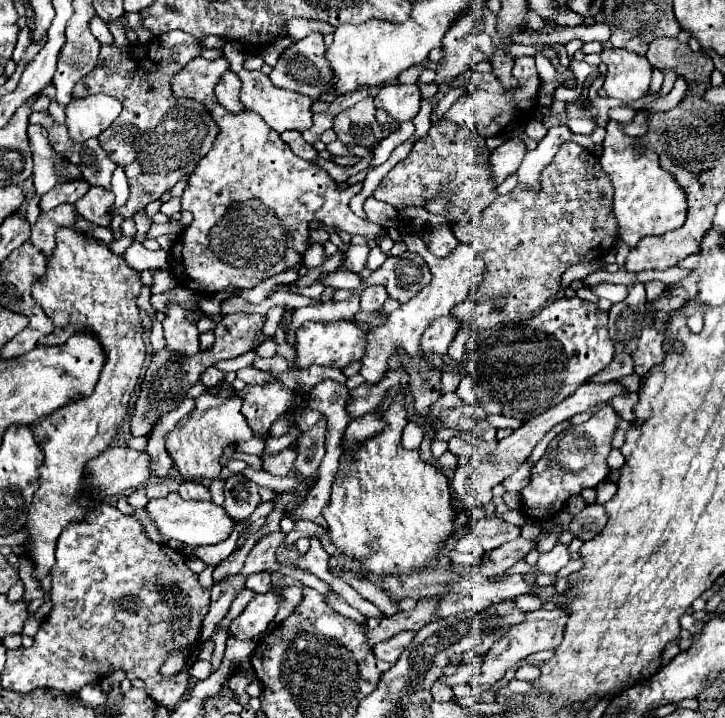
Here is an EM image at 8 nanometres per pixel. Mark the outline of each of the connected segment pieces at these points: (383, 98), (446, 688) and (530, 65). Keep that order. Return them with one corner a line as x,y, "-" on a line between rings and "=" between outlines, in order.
385,85
375,97
375,107
387,111
395,121
413,121
419,113
419,85
=
437,681
437,685
433,685
433,689
431,689
431,693
433,693
433,699
435,701
451,701
453,699
453,687
451,685
443,685
441,681
=
533,56
518,57
515,60
512,69
512,74
517,80
527,79
535,75
538,76
534,57

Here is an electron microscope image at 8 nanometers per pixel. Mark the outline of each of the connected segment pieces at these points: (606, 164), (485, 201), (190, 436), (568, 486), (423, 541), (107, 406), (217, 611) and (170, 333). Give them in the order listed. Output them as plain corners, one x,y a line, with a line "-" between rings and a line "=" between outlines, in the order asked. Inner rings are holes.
615,121
607,123
599,165
613,183
613,213
619,223
619,237
631,249
647,235
663,235
683,227
687,215
685,191
675,183
673,175
663,173
659,155
649,147
637,147
635,139
625,135
623,127
=
439,119
439,123
429,129
429,135
413,145
409,157
399,161
383,177
373,197
377,201
393,205
395,209
401,209
405,205
425,205
427,201
435,199
439,195
441,185
447,183
449,189
457,193
451,199
447,219
451,223
477,221
481,211
489,207
495,197
487,171
489,171
489,149
485,145
485,139
481,135
473,135
467,129
457,127
455,123
-
461,183
463,187
457,187
=
227,383
219,385
219,395
203,393
195,399
195,409
185,419
177,423
177,427
167,435
167,451
177,467
179,475
187,481
195,479
217,479
223,471
219,459
223,457
223,449
227,445
253,439
253,431
243,419
241,399
233,393
233,387
=
603,405
589,421
569,427
549,443
545,455
533,467
531,483
521,493
523,511
529,517
537,521
547,521
553,517
553,513
563,509
569,495
581,493
581,489
585,487
597,487
601,481
607,479
607,455
611,451
611,439
615,435
617,421
617,411
611,405
=
397,395
383,419
389,423
387,429
373,439
365,441
361,449
355,453
355,461
351,461
353,455
343,453
339,473
335,475
331,501
323,509
323,517
329,525
329,537
331,543
337,547
337,553
351,555
351,559
361,563
361,571
377,585
383,585
383,579
387,575
407,575
413,571
421,571
431,567
439,553
445,549
449,537
453,535
453,521
455,511
451,507
453,497
449,489
447,477
441,473
441,469
427,465
421,461
419,451
407,451
401,445
401,431
409,423
403,395
-
371,543
377,545
375,553
371,551
=
67,227
57,231
57,247
49,257
45,279
33,285
33,299
55,325
53,333
41,339
41,345
65,343
71,335
87,329
101,343
107,357
89,397
79,397
29,427
45,459
39,465
39,489
33,495
25,523
27,539
15,547
15,553
31,559
35,579
47,577
55,565
55,545
63,529
71,523
81,523
97,505
93,495
83,489
85,467
111,445
119,427
129,421
129,399
145,361
143,327
137,307
141,285
139,273
129,269
123,257
113,255
103,241
89,243
81,233
=
237,573
237,575
231,575
231,577
225,577
221,581
217,581
213,585
213,591
211,591
211,605
209,605
209,613
207,617
203,619
203,631
201,631
201,641
209,639
211,633
215,631
217,623
227,615
233,599
239,595
239,591
245,589
245,581
247,577
=
167,303
165,307
165,341
167,349
181,353
181,355
193,355
199,351
199,331
197,327
187,319
187,311
177,303

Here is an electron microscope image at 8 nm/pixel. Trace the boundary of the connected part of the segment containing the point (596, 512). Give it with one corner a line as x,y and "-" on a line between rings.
587,505
579,515
575,515
575,519
571,521
571,525
567,529
575,537
581,537
583,541
589,541
595,535
599,535
599,531
603,531
605,525
607,525
605,507
603,505

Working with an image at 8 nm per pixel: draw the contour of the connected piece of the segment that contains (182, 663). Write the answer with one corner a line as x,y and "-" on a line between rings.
171,655
165,665
161,667
161,673
163,675
173,675
177,671
181,671
183,667
187,667
187,657
185,655

